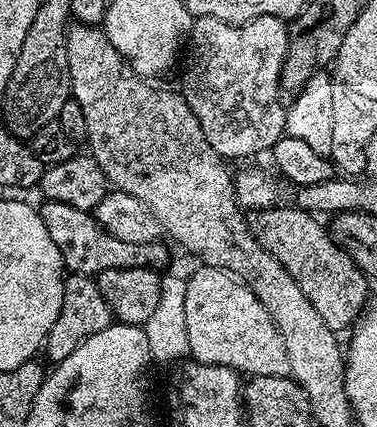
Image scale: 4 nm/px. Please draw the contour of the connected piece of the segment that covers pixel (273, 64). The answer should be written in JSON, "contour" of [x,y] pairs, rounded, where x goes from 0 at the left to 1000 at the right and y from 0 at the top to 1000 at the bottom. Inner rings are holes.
{"contour":[[[690,37],[629,56],[570,42],[512,44],[477,218],[531,281],[552,337],[592,375],[714,354],[751,321],[761,251],[737,199],[761,105],[764,61],[743,42]]]}

